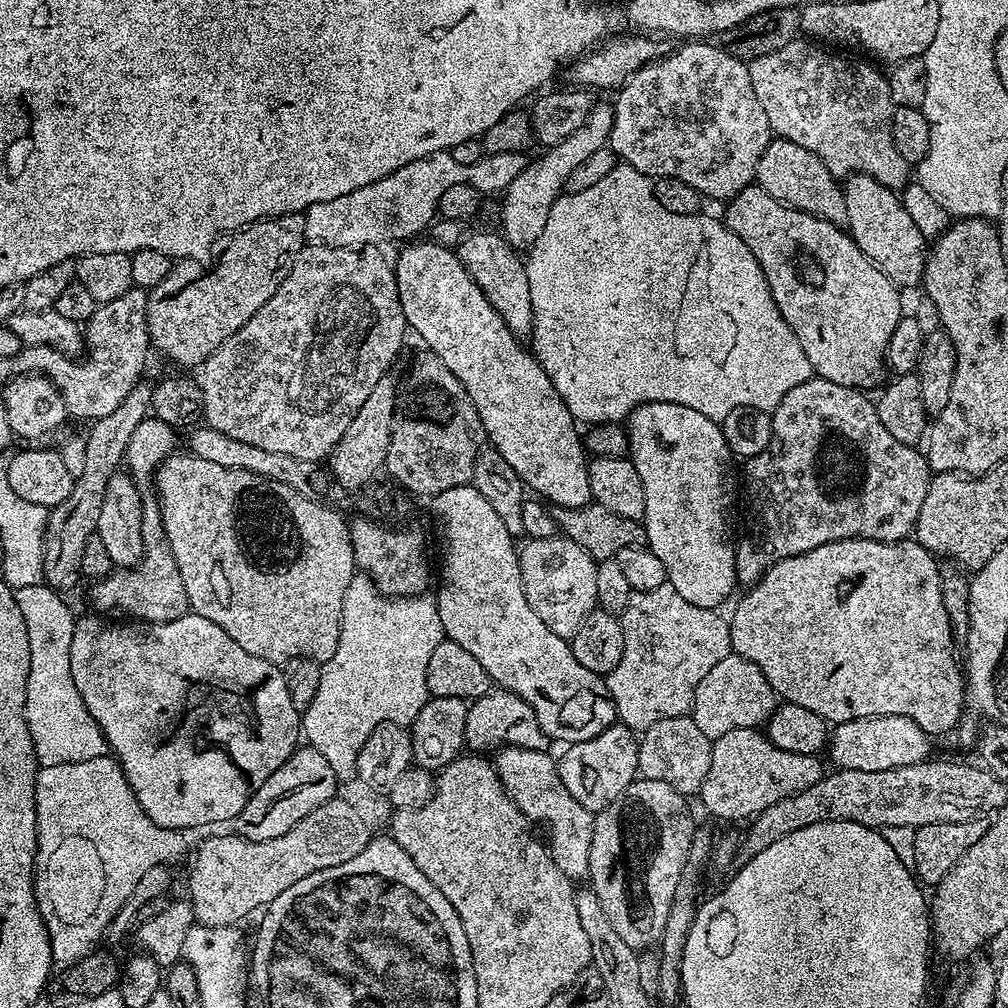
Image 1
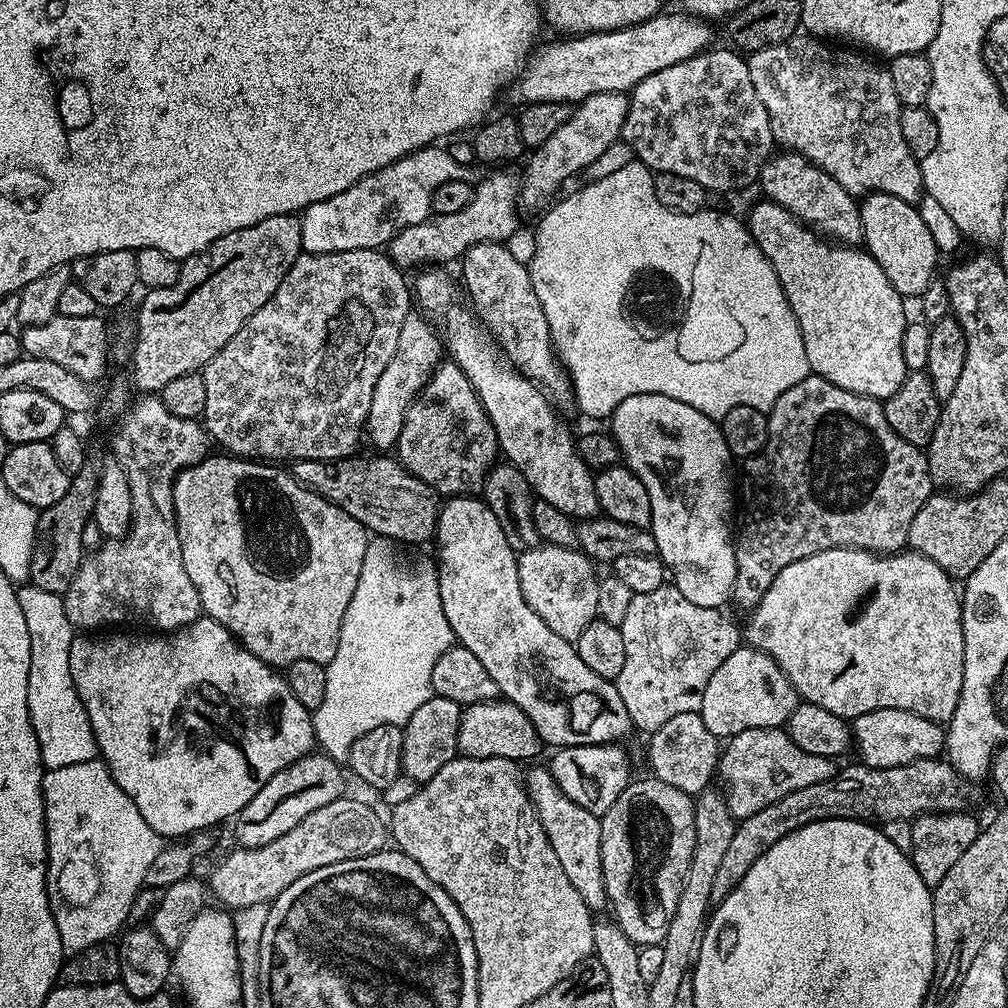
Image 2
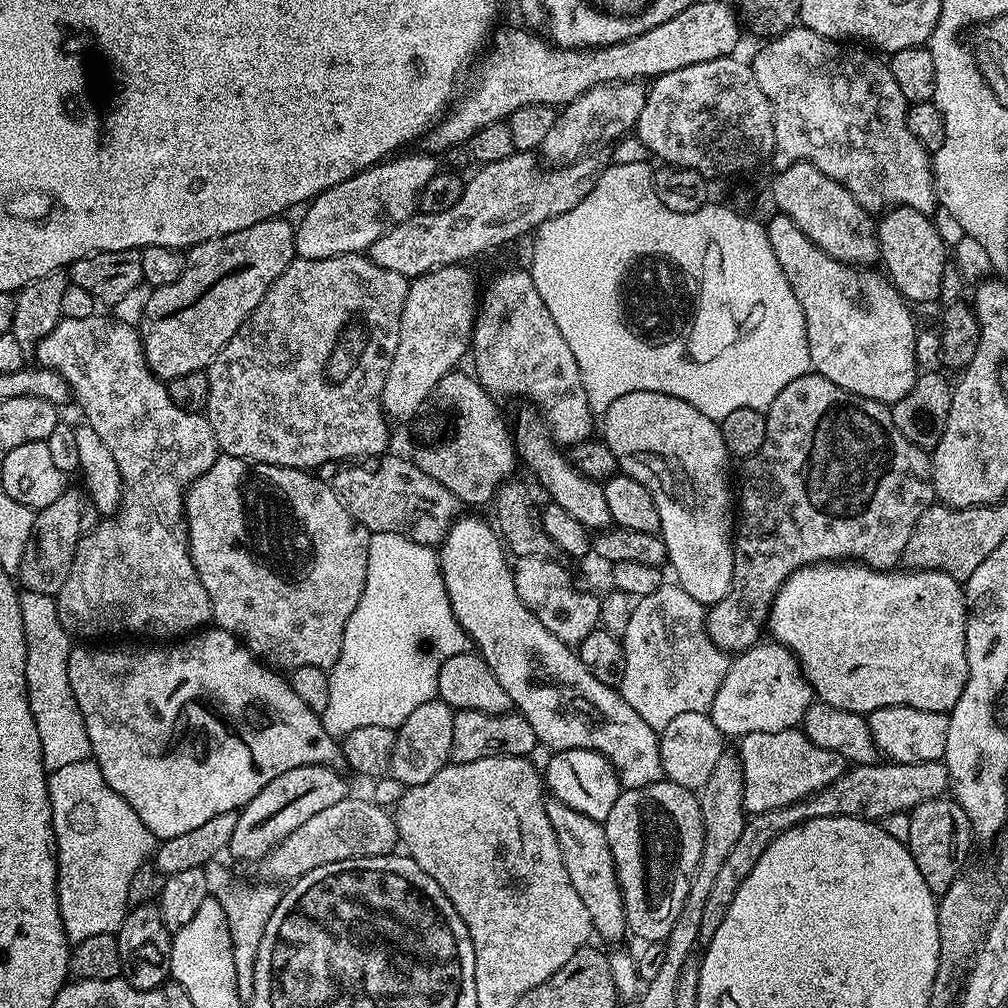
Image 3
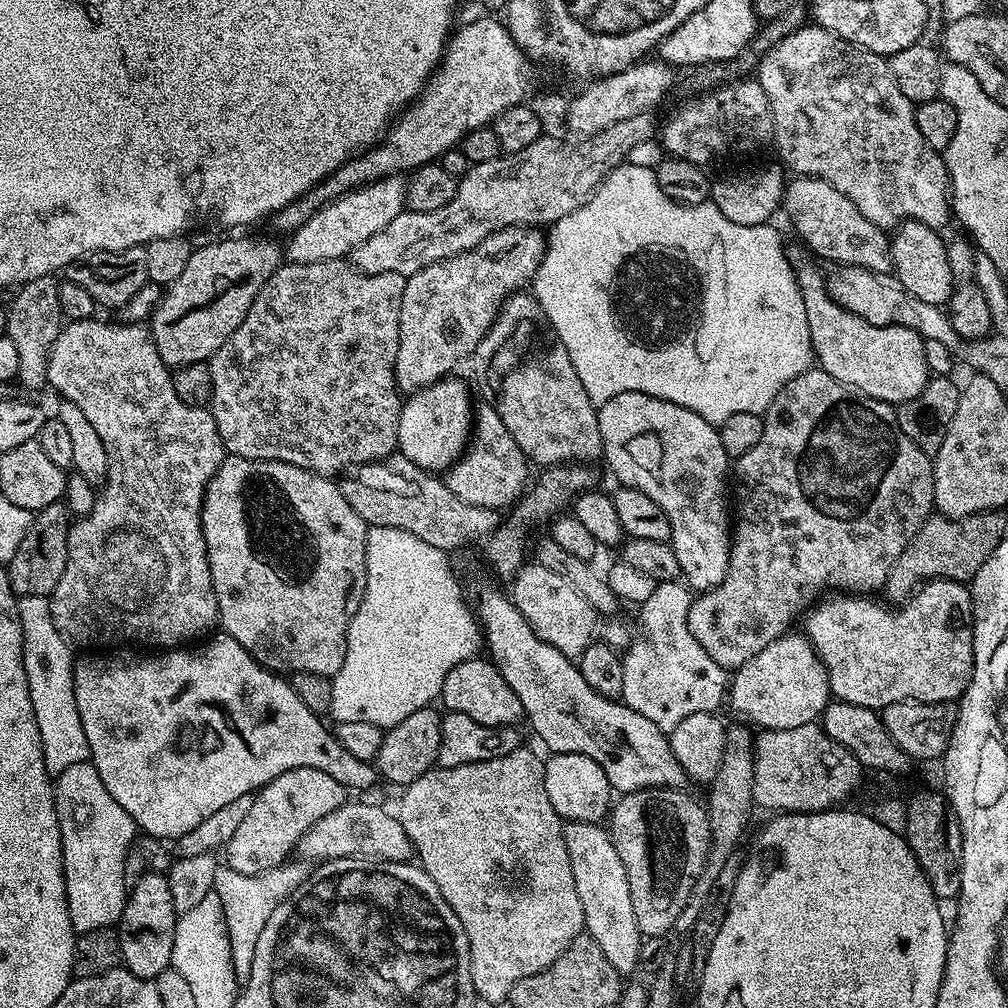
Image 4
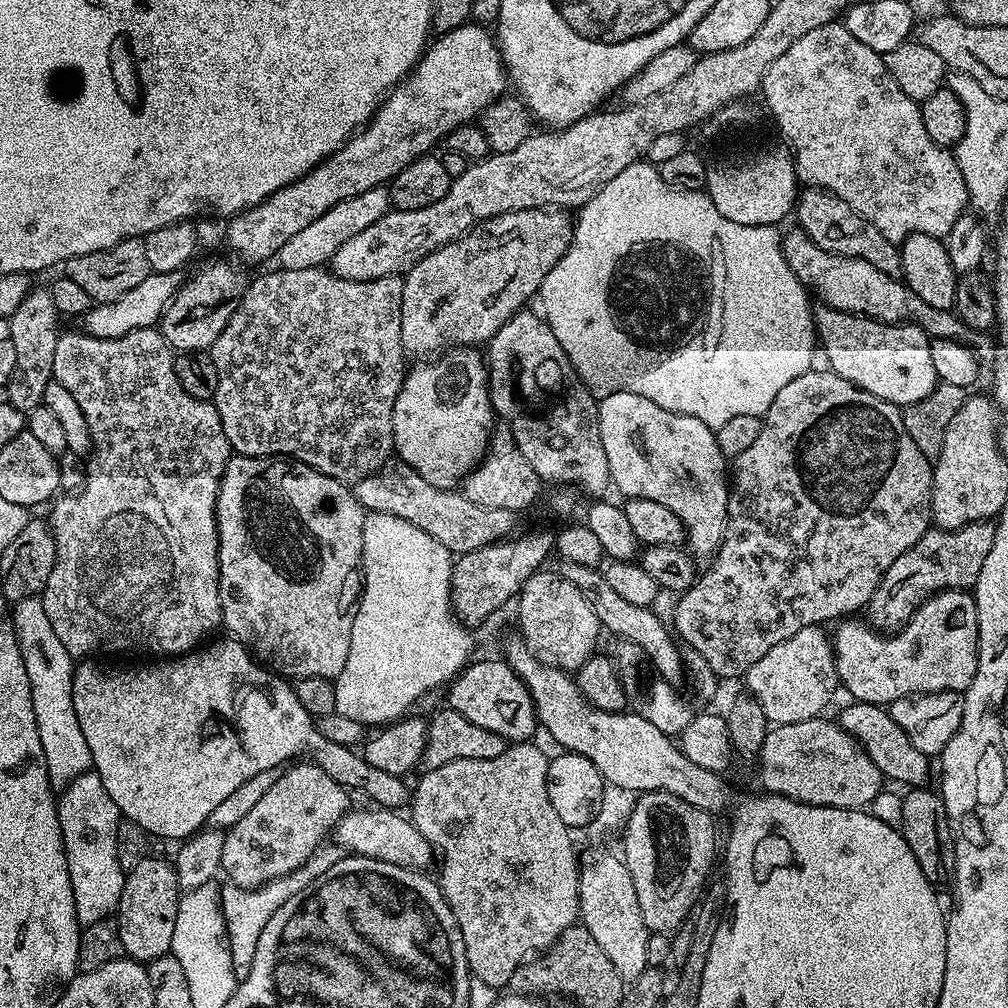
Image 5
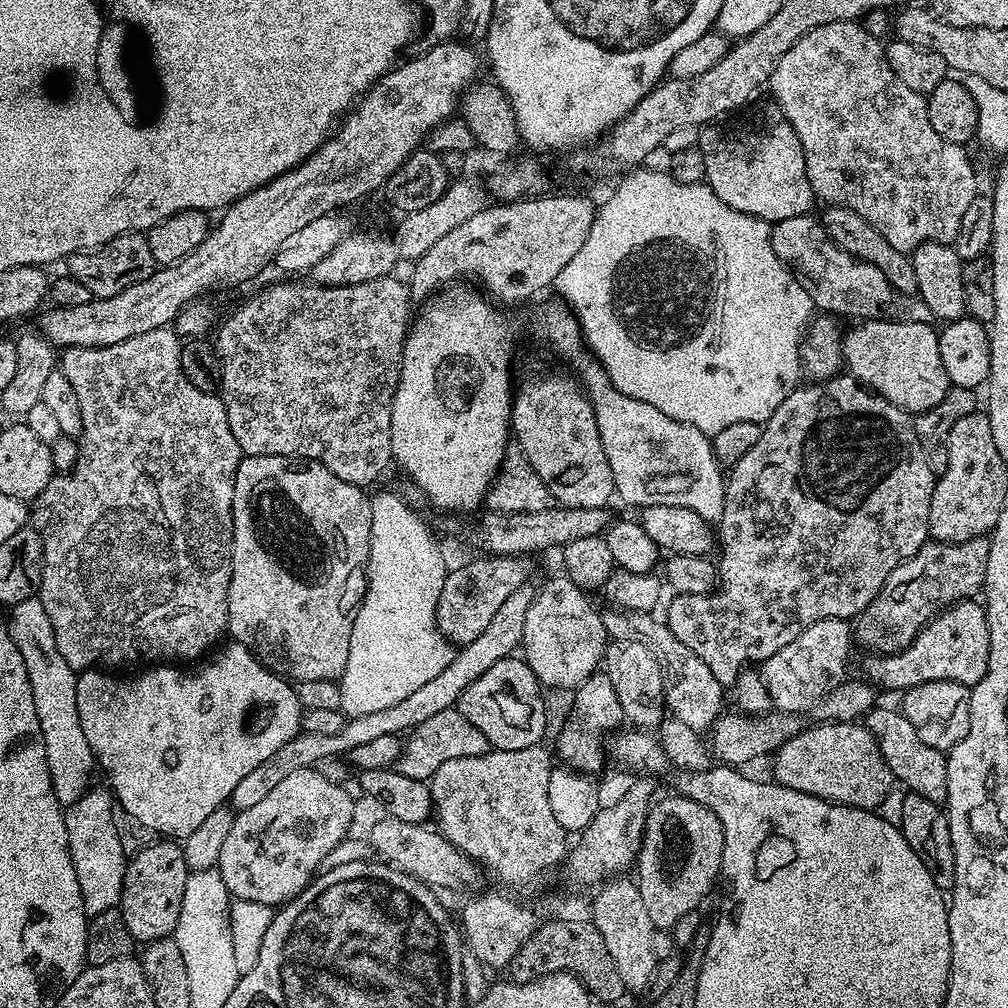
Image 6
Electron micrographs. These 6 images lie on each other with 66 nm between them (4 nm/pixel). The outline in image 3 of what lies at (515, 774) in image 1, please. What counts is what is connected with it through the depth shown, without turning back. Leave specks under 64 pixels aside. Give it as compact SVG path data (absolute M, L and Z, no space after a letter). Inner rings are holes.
M555 798L545 799L544 805L562 850L562 862L566 862L566 874L570 874L574 890L578 890L578 898L582 898L586 910L590 910L595 935L604 940L622 939L628 932L628 923L603 823L594 818L586 818L586 814L578 814L578 810L570 810L570 806Z

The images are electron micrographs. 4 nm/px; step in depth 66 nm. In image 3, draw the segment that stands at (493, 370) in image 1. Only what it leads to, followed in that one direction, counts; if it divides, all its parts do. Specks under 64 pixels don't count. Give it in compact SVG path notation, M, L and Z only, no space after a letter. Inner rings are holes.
M520 416L514 420L514 439L519 459L536 475L536 480L548 491L547 499L553 504L562 506L573 518L578 518L582 526L589 530L604 530L612 524L610 509L606 502L606 494L601 481L591 480L576 469L575 463L567 455L564 456L554 443L547 427L539 419L527 420Z

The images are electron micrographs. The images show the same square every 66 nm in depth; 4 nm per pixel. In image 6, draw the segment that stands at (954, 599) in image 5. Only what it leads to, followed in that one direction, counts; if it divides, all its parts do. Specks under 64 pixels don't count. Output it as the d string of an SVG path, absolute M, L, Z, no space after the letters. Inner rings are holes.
M975 599L960 600L952 604L944 612L937 612L932 621L925 626L904 650L892 655L869 655L864 668L868 671L867 679L877 689L900 688L907 690L918 686L922 682L935 680L953 680L959 684L973 685L982 682L990 662L990 626L983 603L976 604Z

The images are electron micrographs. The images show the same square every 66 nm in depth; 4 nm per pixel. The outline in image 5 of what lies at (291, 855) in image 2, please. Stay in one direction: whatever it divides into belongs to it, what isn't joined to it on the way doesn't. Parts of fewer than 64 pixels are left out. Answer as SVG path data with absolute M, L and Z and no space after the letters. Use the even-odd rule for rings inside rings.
M379 806L371 809L373 812L356 812L350 810L336 823L334 829L335 843L345 848L348 854L374 858L382 862L390 862L394 866L403 868L427 869L427 864L434 860L432 843L415 826L407 815L396 810L389 810Z

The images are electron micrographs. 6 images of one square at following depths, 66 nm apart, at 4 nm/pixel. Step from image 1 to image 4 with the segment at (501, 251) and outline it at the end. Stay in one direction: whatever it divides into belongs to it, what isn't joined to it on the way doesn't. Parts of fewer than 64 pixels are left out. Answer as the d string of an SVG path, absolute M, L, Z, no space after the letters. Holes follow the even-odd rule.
M521 290L509 296L491 330L478 342L475 360L476 384L483 399L495 407L533 465L596 462L604 456L597 405L590 402L566 346L548 325L535 295ZM500 360L508 360L504 373L500 373Z

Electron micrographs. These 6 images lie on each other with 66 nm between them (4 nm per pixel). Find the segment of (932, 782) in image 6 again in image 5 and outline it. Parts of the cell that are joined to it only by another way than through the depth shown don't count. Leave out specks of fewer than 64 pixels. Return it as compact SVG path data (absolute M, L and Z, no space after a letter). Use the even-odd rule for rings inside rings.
M848 702L848 705L840 712L838 717L840 727L845 728L857 742L870 754L874 766L883 774L885 781L897 780L904 786L924 786L928 781L928 764L930 758L906 738L906 730L894 722L894 718L888 713L887 707L878 704L862 704L859 702Z

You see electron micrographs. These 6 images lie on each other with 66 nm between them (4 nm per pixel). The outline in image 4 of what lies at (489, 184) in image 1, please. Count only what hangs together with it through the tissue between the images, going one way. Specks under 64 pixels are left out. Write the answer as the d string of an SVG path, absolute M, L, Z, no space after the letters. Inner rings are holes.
M387 176L373 184L365 184L363 188L355 188L353 192L346 192L339 200L334 200L331 204L319 208L310 219L302 222L302 226L298 226L296 232L287 237L287 259L294 264L305 264L306 262L326 262L347 257L358 246L362 246L362 242L366 242L366 238L371 238L373 234L386 230L386 226L390 226L390 222L394 222L394 218L398 218L398 214L405 211L405 187L405 181L400 176Z

